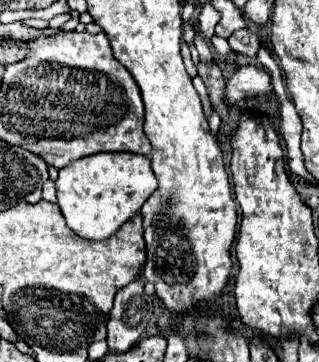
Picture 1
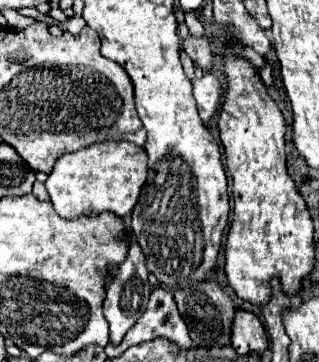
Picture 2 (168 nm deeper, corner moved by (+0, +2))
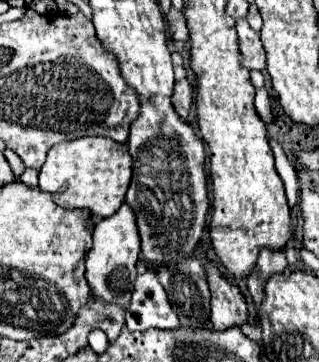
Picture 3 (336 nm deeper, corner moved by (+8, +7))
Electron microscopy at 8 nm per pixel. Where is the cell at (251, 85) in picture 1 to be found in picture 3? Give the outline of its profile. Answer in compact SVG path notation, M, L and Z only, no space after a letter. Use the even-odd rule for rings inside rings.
M182 79L176 83L174 87L174 97L172 97L172 103L176 105L176 111L182 119L188 117L188 111L194 103L194 85L188 81L188 79Z

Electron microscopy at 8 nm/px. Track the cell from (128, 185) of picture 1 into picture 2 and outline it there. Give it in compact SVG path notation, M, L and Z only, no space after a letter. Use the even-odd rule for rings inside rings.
M104 140L82 150L64 154L56 160L52 174L44 182L50 202L62 218L76 218L100 212L112 212L116 216L126 216L132 212L140 190L146 182L148 156L144 148L138 148L130 142Z

